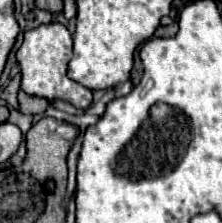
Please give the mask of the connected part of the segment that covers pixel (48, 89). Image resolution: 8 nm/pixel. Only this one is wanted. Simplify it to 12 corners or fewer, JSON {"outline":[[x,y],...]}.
{"outline":[[62,23],[26,31],[16,51],[20,89],[90,107],[66,75],[72,35]]}

